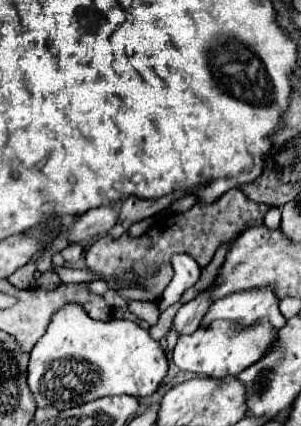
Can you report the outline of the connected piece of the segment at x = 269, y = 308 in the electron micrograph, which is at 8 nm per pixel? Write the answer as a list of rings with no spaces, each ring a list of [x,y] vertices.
[[[251,289],[245,293],[241,291],[215,301],[203,317],[201,327],[209,327],[217,319],[229,319],[239,327],[251,327],[259,319],[269,319],[269,323],[277,329],[285,325],[285,317],[281,315],[271,289]]]

